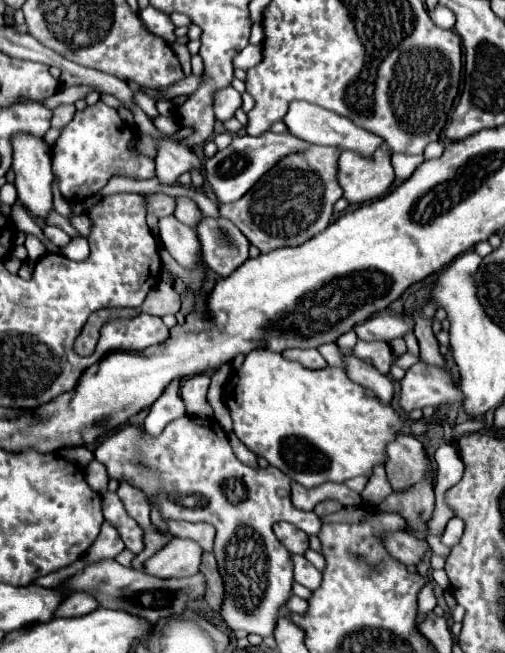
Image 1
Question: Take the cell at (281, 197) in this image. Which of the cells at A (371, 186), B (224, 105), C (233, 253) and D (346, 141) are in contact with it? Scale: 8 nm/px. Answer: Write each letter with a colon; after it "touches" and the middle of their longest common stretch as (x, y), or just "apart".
A: touches (336, 174)
B: apart
C: touches (237, 227)
D: touches (325, 145)

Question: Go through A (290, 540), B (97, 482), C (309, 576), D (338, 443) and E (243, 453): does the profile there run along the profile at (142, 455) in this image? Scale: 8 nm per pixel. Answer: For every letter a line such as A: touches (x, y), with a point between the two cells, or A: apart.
A: touches (293, 525)
B: touches (104, 465)
C: touches (293, 566)
D: touches (281, 471)
E: touches (239, 459)

